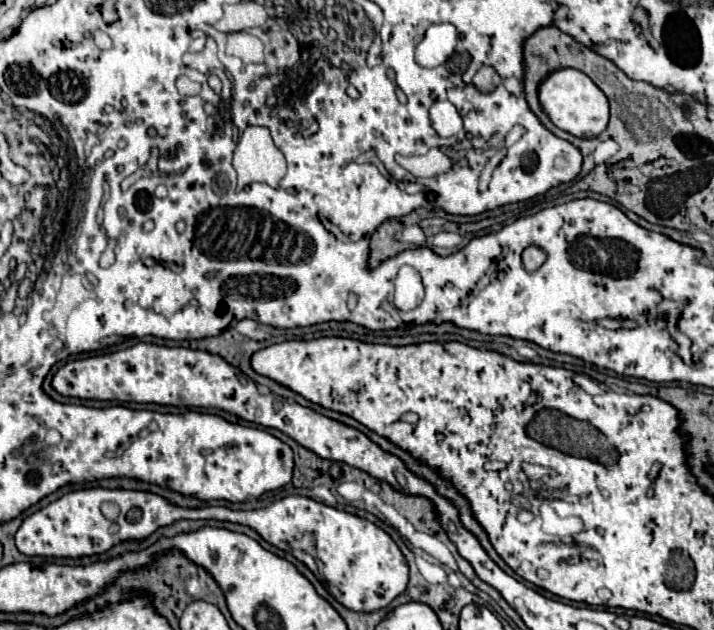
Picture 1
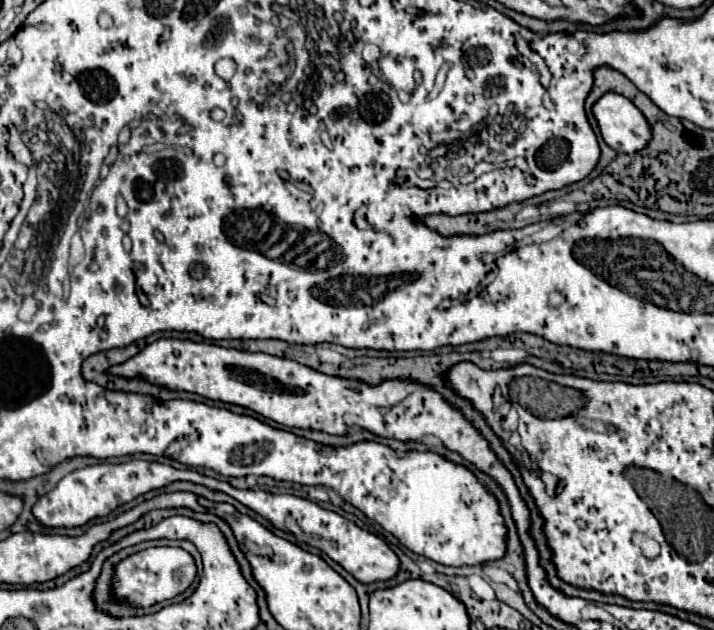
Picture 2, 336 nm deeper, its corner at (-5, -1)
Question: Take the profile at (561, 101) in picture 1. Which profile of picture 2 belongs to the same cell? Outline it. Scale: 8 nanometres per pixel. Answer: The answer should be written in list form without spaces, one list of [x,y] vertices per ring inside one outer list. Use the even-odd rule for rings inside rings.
[[[617,92],[603,94],[593,104],[593,116],[603,140],[617,152],[633,154],[647,146],[651,134],[641,110]]]

